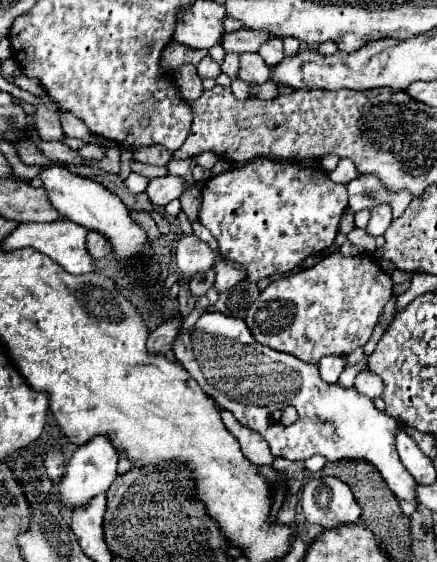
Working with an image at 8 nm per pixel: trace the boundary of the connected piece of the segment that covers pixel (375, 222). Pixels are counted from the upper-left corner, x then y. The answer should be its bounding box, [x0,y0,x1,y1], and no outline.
[365,205,393,237]

